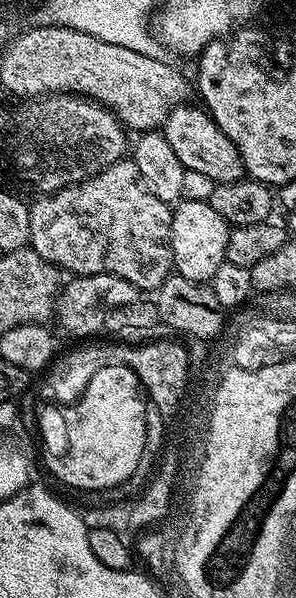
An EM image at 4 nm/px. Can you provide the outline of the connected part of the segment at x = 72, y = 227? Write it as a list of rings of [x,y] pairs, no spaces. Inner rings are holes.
[[[134,159],[119,160],[96,176],[82,180],[80,184],[71,184],[68,188],[59,188],[50,195],[43,194],[38,198],[40,200],[32,199],[29,204],[29,247],[64,273],[71,272],[67,274],[75,276],[113,274],[117,278],[125,278],[125,282],[133,282],[133,286],[140,290],[157,290],[172,275],[173,208],[172,205],[161,202],[161,198],[157,198],[157,194],[145,186],[145,178],[141,178],[141,170],[137,170]]]

